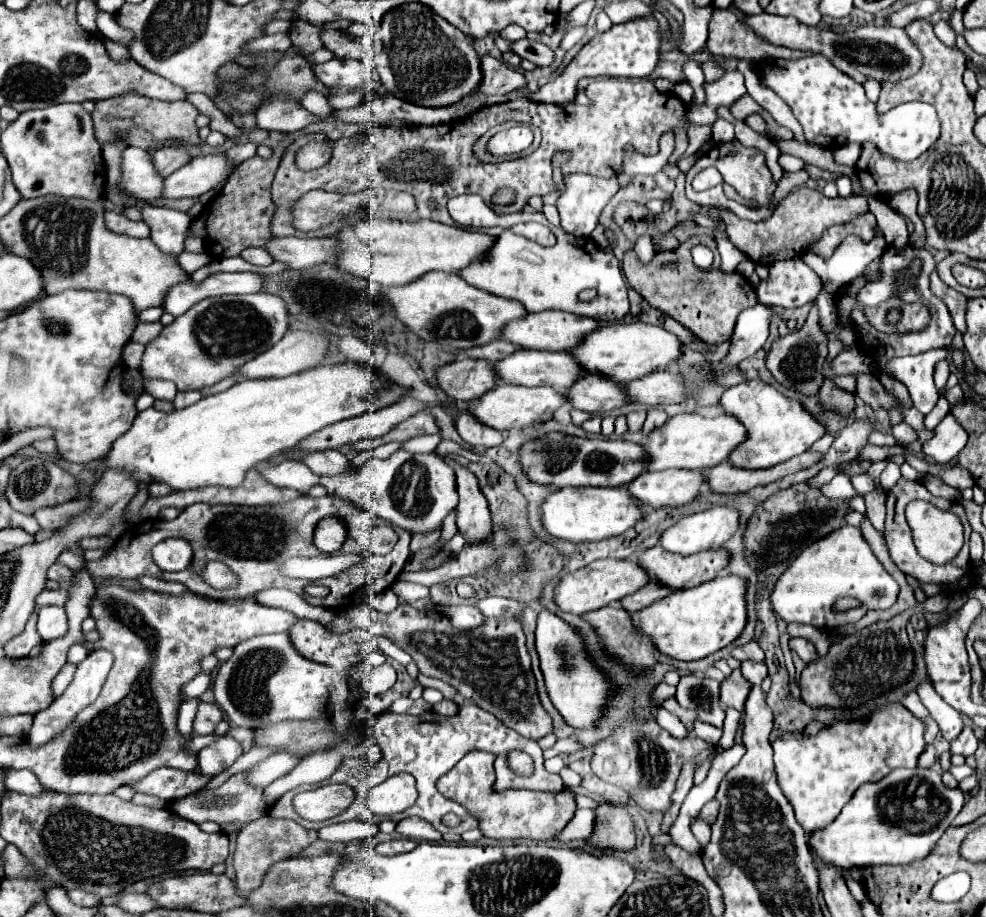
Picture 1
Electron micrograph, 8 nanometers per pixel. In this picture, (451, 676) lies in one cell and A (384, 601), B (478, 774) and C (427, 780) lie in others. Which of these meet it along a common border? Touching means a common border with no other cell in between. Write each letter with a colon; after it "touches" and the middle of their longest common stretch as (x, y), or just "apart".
A: touches (379, 610)
B: apart
C: touches (500, 721)

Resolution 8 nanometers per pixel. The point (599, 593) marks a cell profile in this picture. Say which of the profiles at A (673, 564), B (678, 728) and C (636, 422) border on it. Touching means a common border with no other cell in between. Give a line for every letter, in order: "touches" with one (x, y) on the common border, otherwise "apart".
A: touches (644, 568)
B: apart
C: apart

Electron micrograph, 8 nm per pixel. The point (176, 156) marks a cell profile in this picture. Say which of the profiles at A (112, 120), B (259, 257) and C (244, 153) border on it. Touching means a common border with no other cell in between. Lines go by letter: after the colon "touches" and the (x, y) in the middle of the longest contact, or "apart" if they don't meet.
A: touches (160, 146)
B: apart
C: apart

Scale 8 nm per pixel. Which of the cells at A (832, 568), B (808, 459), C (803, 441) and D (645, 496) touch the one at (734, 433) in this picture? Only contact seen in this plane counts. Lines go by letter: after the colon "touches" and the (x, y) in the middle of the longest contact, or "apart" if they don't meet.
A: apart
B: touches (716, 465)
C: touches (744, 426)
D: touches (677, 468)

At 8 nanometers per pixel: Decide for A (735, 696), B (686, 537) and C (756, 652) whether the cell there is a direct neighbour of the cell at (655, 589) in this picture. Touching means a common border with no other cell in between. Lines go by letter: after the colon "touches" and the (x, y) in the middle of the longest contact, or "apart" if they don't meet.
A: apart
B: apart
C: apart

